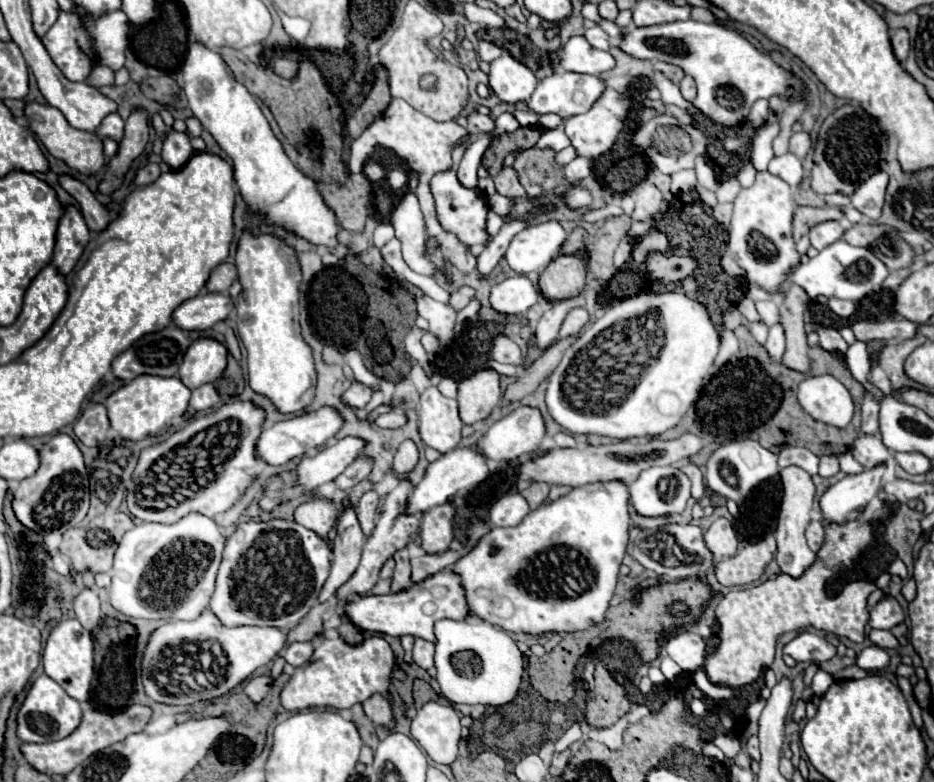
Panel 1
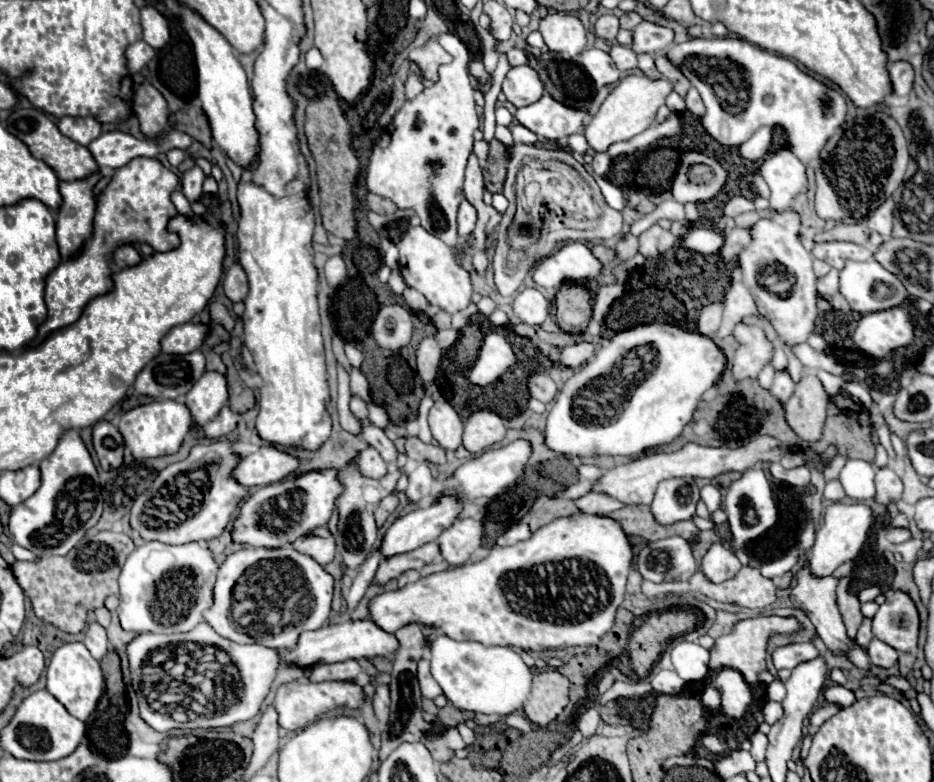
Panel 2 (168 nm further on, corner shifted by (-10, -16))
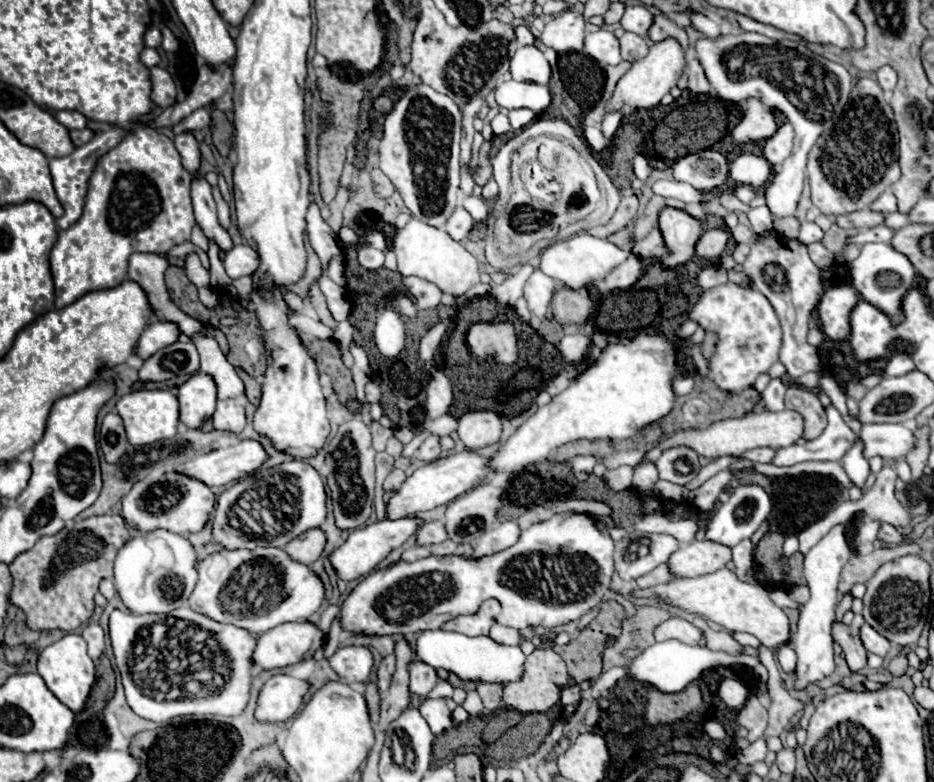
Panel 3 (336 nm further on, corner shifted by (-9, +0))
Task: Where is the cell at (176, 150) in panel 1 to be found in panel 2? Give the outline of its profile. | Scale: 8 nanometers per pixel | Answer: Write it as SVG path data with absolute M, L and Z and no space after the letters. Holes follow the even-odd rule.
M198 166L184 172L182 192L190 202L198 202L202 198L202 182L204 182L204 172Z

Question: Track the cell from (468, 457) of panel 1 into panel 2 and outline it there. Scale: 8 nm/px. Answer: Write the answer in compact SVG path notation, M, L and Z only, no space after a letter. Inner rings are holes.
M442 496L436 506L414 510L392 522L380 542L384 558L410 552L428 542L434 542L458 518L462 502L454 496Z

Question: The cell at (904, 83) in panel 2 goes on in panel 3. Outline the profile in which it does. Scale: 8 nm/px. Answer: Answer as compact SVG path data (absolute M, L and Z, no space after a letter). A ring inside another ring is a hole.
M881 66L877 70L877 80L879 80L879 84L881 84L881 88L885 92L891 92L895 88L895 84L897 84L897 72L895 72L895 68Z

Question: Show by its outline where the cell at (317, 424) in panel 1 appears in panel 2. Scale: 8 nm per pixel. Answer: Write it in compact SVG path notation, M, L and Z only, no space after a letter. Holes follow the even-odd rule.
M262 446L238 462L238 466L232 470L232 478L246 488L266 486L284 480L298 468L298 464L300 462L294 456L274 446Z

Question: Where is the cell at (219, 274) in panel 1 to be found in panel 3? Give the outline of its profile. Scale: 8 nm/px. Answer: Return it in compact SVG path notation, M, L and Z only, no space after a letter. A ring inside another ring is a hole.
M239 244L225 254L223 264L225 264L227 276L231 280L237 280L241 276L251 276L255 272L255 268L259 266L259 254L251 246Z

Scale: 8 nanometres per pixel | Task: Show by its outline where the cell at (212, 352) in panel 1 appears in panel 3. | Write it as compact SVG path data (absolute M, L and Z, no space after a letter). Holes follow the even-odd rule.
M195 372L185 384L179 386L179 418L189 428L201 428L211 418L217 402L217 382L205 372Z

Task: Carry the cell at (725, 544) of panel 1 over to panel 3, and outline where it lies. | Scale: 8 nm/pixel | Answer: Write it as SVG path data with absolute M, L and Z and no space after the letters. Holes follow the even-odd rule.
M693 540L681 544L681 548L671 556L669 566L681 578L705 576L709 572L721 570L731 562L731 548L713 540Z

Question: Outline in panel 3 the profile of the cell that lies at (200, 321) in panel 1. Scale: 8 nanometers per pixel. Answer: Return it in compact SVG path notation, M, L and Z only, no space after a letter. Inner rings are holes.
M155 320L151 326L145 328L145 332L139 338L135 354L139 354L143 360L151 354L155 354L159 348L165 348L167 344L177 342L179 338L179 326L175 322L167 320Z

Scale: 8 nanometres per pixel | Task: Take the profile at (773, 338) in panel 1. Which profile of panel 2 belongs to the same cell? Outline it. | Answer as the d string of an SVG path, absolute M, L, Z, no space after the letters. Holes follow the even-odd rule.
M776 372L776 378L774 378L774 384L772 384L770 394L778 402L786 404L786 400L792 396L792 392L794 392L794 382L790 380L790 374L788 372Z

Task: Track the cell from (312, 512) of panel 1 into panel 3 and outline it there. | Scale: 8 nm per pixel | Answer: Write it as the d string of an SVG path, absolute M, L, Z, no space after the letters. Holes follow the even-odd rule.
M311 528L301 536L297 536L295 540L291 540L285 546L285 552L289 556L295 556L295 560L303 564L313 564L321 556L325 544L327 544L327 534L321 528Z

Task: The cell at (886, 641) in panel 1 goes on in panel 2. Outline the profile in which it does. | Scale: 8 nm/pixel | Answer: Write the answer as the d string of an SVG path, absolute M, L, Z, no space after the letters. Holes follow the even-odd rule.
M876 638L868 644L868 656L870 656L870 662L880 668L892 668L898 660L898 652Z

